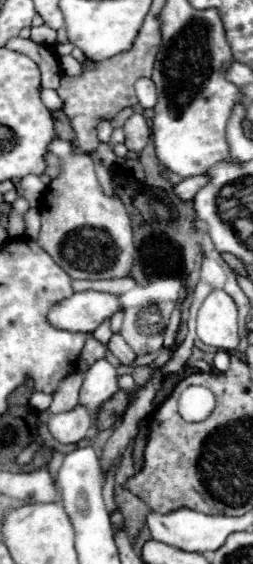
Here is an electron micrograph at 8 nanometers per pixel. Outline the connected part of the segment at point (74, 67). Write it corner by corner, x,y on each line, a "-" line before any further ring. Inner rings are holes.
62,56
60,58
60,68
66,76
80,76
82,74
82,64
74,56

